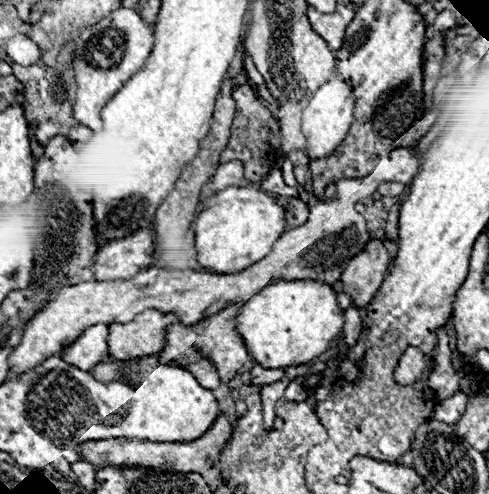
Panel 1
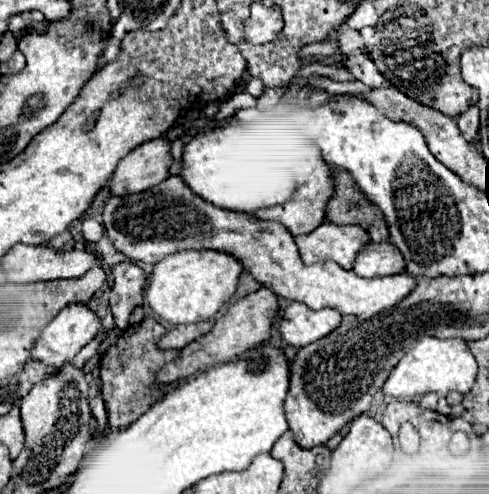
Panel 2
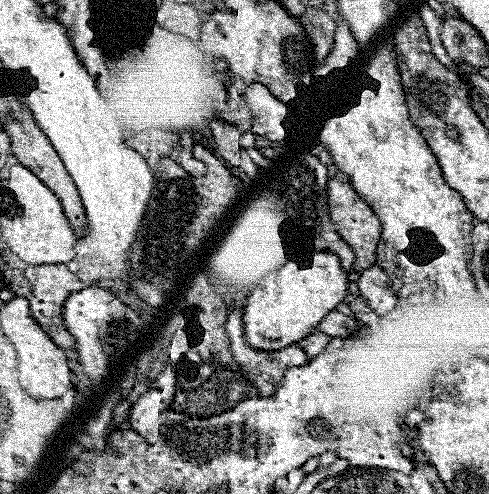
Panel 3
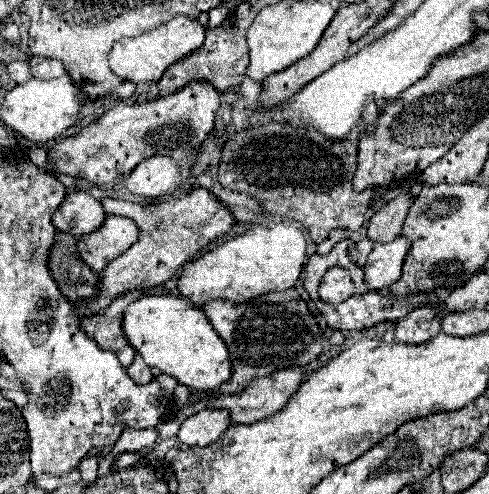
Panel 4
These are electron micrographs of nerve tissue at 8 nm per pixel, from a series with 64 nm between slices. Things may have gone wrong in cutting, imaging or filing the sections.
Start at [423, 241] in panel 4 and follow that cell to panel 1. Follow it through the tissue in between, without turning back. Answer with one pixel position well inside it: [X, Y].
[381, 56]

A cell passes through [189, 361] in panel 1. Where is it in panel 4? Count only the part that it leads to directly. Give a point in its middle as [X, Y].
[77, 282]

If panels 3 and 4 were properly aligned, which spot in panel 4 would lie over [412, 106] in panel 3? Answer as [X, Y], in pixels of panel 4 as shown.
[394, 434]

